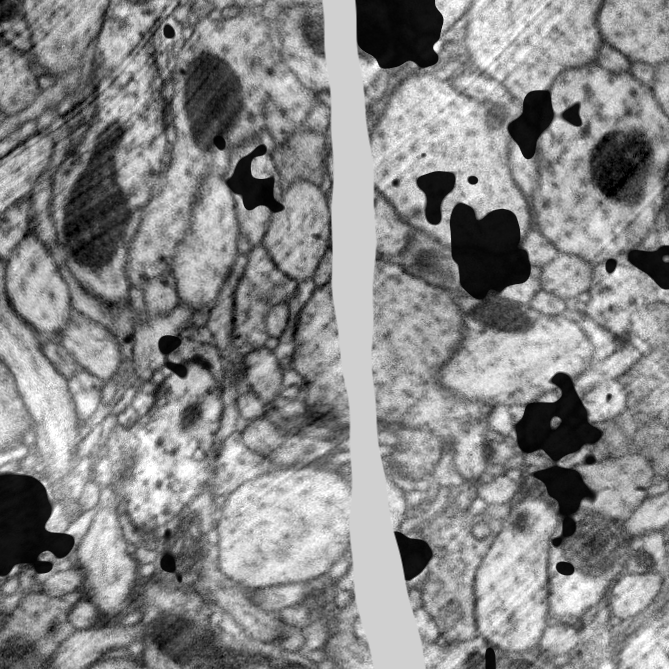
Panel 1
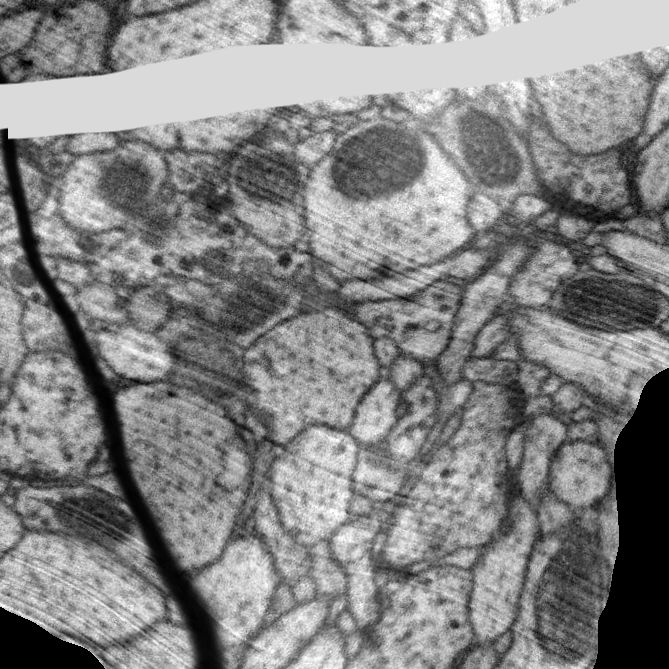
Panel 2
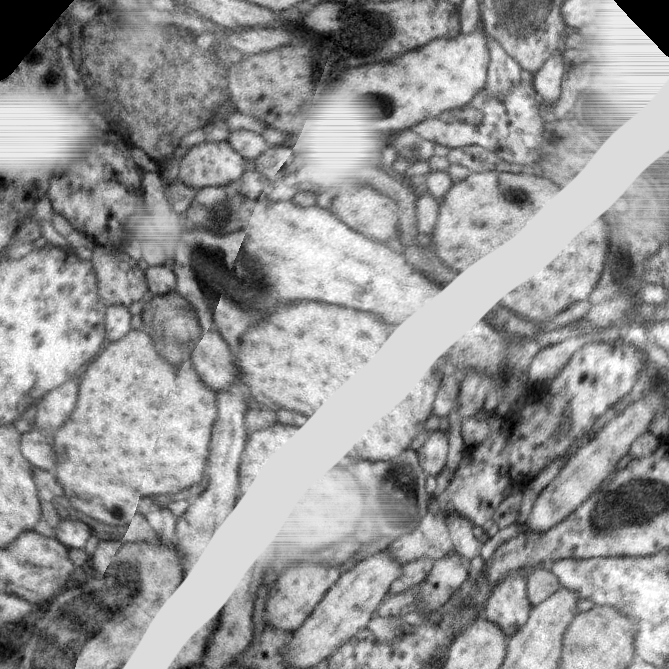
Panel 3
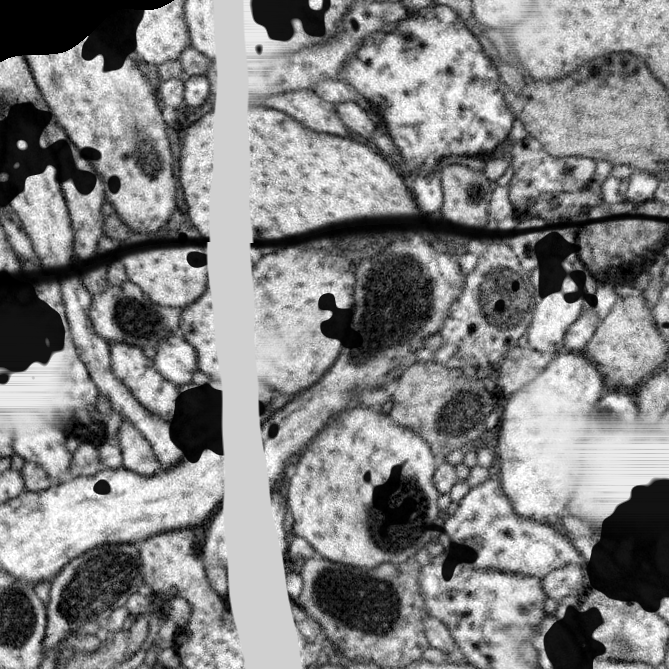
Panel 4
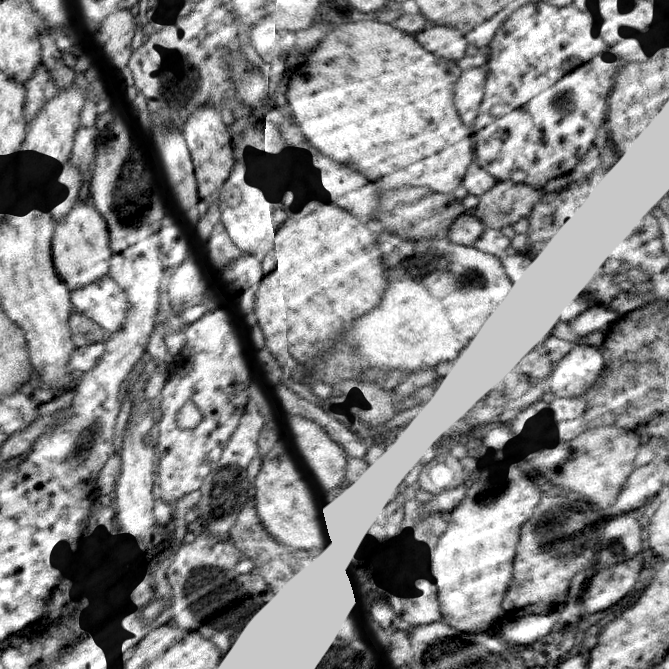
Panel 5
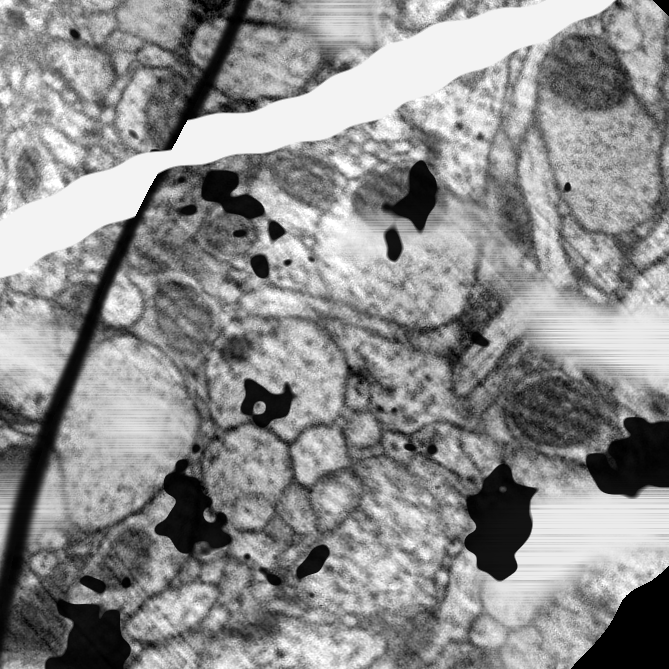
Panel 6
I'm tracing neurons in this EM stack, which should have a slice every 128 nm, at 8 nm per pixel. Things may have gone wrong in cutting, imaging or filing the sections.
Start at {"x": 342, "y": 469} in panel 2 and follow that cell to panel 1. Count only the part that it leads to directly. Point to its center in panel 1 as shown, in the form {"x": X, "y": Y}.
{"x": 301, "y": 232}

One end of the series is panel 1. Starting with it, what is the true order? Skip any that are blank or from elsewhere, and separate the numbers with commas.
1, 5, 3, 4, 2, 6

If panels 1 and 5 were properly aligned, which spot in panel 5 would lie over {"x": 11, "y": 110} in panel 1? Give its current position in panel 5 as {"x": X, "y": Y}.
{"x": 25, "y": 90}

